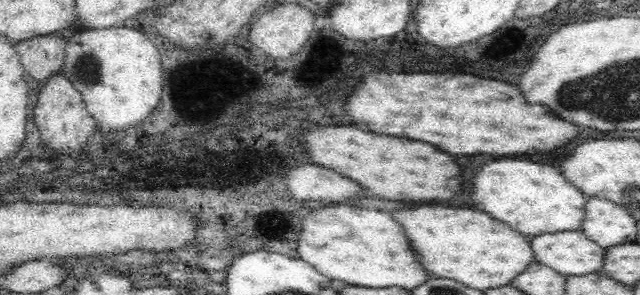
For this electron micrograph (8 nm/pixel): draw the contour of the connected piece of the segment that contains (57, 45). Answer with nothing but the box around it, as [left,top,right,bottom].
[16,32,67,86]

